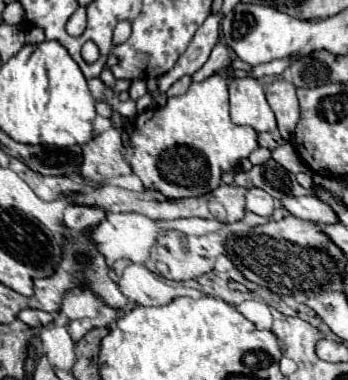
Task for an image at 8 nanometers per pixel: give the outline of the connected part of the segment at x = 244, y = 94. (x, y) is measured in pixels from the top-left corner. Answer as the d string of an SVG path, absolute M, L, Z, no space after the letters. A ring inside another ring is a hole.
M234 78L230 84L230 116L234 124L252 126L256 132L274 132L276 118L266 102L262 84L252 78Z

